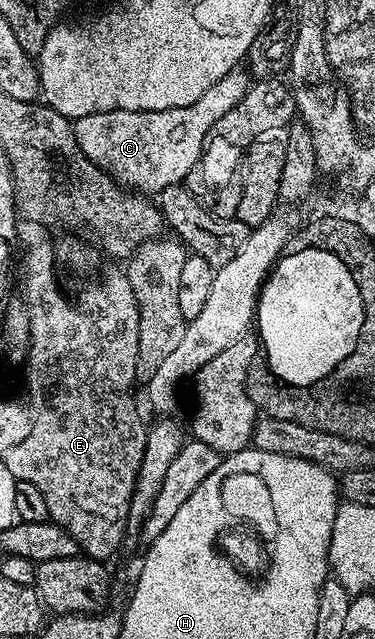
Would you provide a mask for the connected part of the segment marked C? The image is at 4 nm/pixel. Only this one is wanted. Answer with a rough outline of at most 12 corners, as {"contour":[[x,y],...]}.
{"contour":[[237,67],[189,107],[74,118],[80,151],[139,195],[186,182],[252,84]]}

